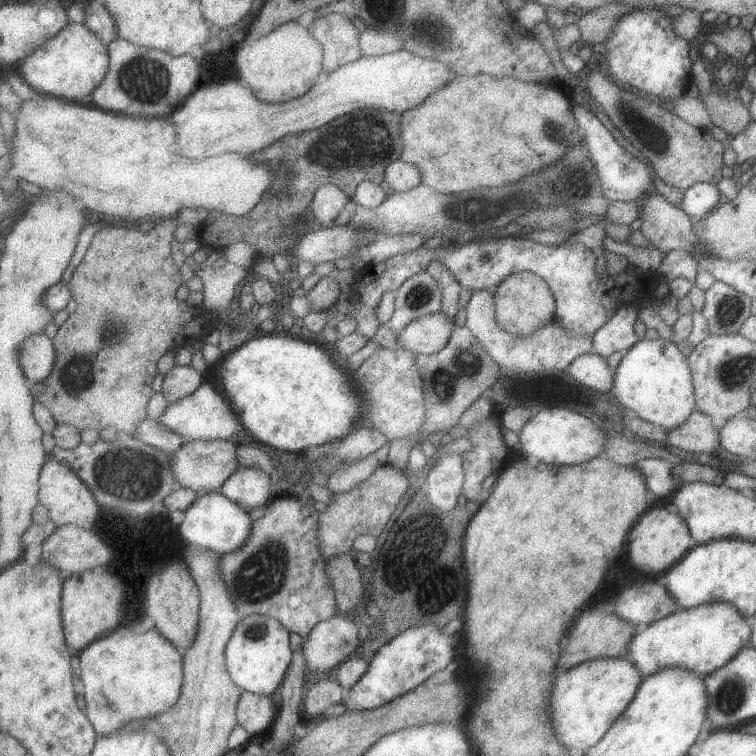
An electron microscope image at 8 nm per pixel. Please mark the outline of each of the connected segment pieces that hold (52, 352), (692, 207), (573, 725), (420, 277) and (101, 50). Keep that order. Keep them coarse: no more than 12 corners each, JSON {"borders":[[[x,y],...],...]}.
{"borders":[[[46,334],[21,344],[21,365],[32,383],[54,372],[57,345]],[[694,183],[680,208],[703,218],[724,200],[717,185]],[[624,657],[558,676],[552,720],[570,750],[598,744],[643,677]],[[427,269],[398,287],[384,328],[440,313],[442,289]],[[69,22],[17,66],[38,95],[86,103],[109,44]]]}

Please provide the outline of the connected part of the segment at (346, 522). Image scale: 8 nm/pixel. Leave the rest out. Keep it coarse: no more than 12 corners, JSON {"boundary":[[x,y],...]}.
{"boundary":[[383,464],[321,513],[326,558],[380,536],[412,481]]}

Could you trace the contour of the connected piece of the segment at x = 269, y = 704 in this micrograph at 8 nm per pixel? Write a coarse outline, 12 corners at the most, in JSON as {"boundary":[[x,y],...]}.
{"boundary":[[245,691],[239,721],[258,741],[281,707],[271,695]]}

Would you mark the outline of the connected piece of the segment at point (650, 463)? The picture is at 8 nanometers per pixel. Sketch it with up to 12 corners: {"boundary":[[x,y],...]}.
{"boundary":[[640,459],[650,494],[664,498],[680,486],[664,459]]}

